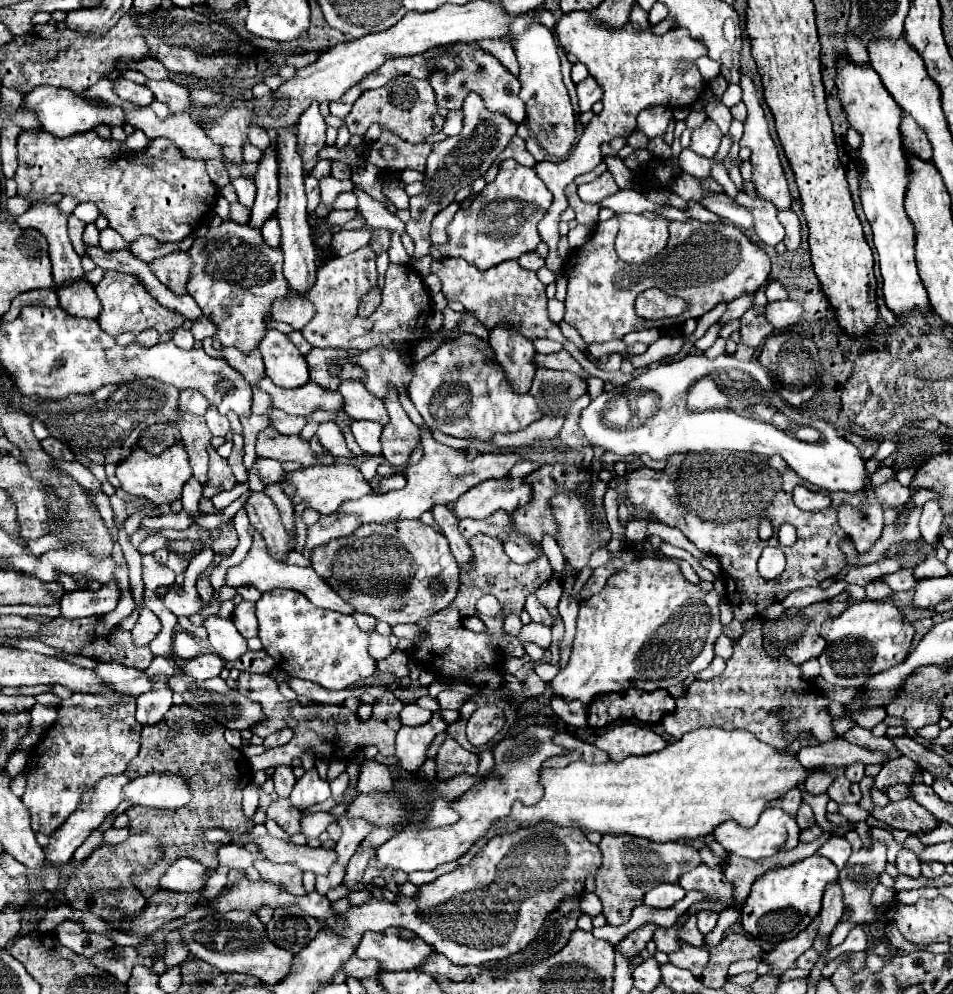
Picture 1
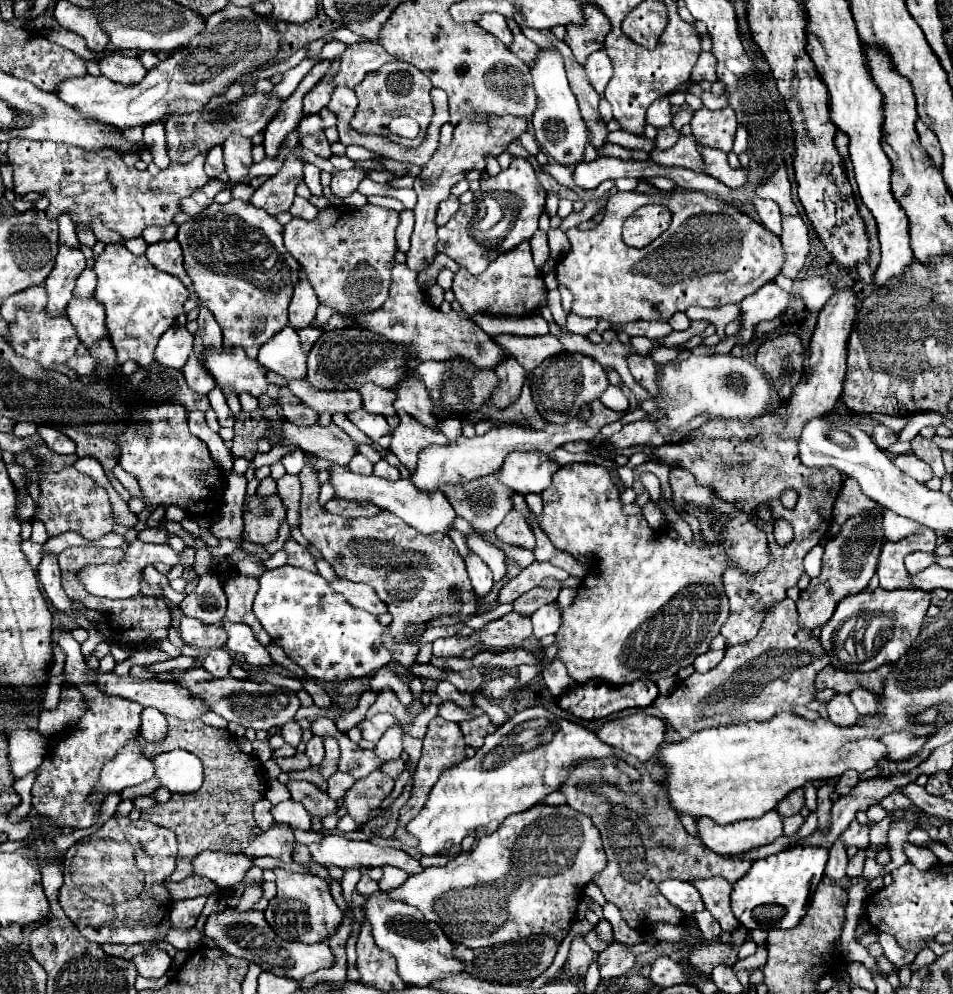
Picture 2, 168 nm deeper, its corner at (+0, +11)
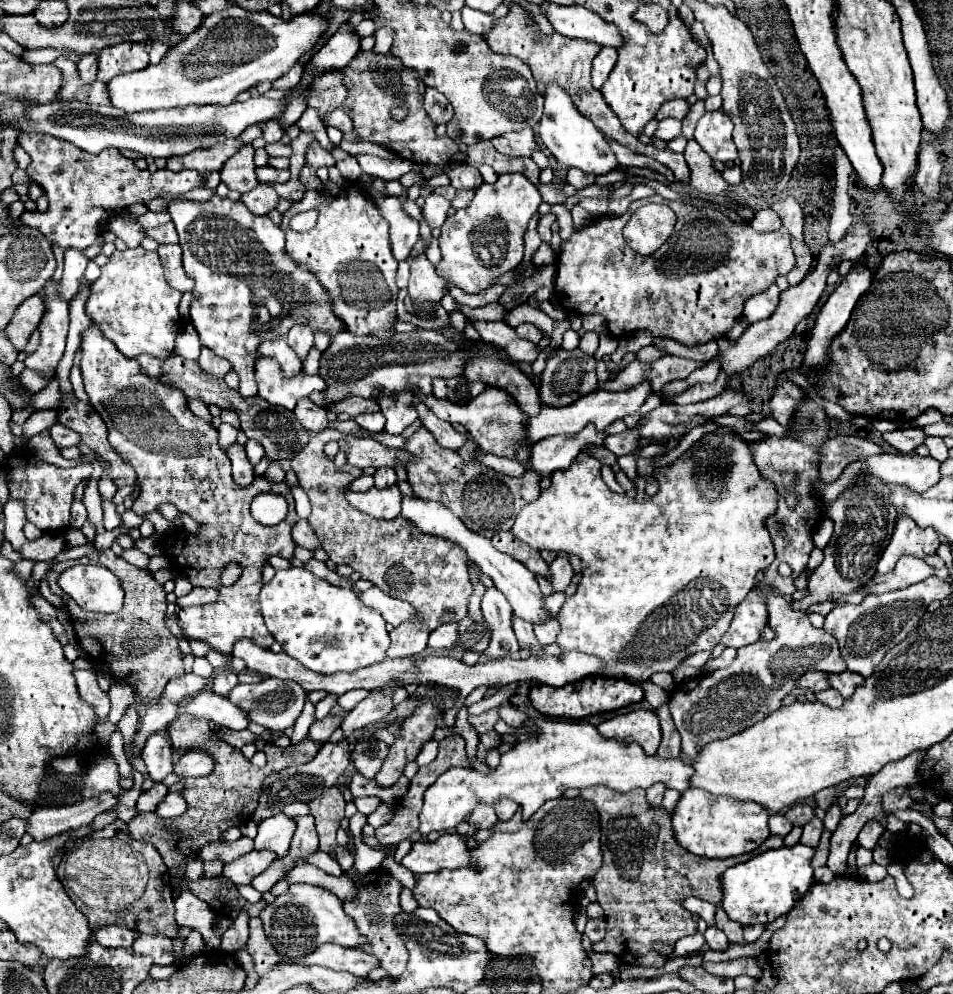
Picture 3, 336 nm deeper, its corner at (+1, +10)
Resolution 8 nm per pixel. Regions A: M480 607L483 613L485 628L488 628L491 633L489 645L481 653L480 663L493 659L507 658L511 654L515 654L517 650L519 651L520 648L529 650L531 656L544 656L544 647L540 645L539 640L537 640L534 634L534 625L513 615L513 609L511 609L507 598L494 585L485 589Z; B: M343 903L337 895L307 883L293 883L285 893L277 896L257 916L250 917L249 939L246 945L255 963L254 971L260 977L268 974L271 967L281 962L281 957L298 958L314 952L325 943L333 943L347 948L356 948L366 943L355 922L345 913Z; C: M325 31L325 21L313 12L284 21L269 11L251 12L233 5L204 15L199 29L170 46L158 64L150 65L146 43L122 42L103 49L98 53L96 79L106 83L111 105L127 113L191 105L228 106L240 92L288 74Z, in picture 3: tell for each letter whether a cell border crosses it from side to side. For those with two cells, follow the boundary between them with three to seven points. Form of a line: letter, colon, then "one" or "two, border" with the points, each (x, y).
A: two, border (514, 615), (511, 618), (511, 627), (520, 647)
B: two, border (259, 915), (263, 933), (272, 948), (281, 956)
C: two, border (149, 65), (143, 69), (115, 75), (106, 83)

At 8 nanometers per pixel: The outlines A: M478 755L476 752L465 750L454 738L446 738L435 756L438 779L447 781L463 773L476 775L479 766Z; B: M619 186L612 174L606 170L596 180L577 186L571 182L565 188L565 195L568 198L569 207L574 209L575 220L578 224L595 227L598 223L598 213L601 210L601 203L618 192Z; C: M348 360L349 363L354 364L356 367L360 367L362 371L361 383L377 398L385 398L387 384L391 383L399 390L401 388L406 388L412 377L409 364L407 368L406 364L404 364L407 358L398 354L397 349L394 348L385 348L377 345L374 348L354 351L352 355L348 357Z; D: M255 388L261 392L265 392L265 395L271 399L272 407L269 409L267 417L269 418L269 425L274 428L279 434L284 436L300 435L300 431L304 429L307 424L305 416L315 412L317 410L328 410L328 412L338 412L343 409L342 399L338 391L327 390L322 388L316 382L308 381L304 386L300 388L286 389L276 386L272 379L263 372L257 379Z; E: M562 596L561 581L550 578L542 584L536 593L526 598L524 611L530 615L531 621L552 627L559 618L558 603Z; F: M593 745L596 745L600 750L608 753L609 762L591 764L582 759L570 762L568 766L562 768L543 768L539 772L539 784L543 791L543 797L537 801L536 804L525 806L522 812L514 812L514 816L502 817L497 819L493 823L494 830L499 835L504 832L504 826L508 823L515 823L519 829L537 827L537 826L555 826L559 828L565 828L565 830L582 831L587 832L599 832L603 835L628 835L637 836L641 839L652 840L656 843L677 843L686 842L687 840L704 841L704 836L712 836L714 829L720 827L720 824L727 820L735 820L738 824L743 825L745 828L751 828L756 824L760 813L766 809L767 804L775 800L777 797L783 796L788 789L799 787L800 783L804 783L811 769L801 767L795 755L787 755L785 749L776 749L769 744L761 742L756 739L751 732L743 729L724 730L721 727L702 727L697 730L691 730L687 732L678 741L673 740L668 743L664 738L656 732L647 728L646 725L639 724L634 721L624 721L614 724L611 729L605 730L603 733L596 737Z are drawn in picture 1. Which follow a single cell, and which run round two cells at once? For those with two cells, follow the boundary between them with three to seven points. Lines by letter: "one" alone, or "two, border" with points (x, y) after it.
A: one
B: two, border (577, 186), (577, 195), (583, 201), (600, 204)
C: one
D: two, border (273, 407), (278, 407), (288, 414), (304, 417)
E: two, border (535, 593), (537, 599), (551, 616), (553, 624)
F: two, border (667, 745), (657, 751), (644, 755), (629, 755), (619, 761), (609, 761)

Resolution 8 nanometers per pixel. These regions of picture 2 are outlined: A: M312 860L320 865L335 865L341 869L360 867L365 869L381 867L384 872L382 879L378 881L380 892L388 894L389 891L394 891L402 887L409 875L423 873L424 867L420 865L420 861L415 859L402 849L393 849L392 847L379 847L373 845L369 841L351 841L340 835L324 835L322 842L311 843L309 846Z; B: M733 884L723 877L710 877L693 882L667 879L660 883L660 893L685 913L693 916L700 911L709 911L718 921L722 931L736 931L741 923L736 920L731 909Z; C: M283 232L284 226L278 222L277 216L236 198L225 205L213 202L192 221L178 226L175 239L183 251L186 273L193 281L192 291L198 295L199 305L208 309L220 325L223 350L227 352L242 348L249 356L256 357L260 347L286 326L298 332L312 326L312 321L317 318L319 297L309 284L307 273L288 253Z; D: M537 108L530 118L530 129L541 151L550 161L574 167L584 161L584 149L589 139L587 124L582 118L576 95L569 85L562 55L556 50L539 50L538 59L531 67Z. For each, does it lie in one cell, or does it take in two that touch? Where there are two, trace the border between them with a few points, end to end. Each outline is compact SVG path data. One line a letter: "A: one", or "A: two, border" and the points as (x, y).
A: two, border (381, 867), (383, 865), (395, 866), (409, 874)
B: two, border (692, 882), (691, 884), (701, 896), (705, 909)
C: two, border (300, 269), (298, 271), (298, 283), (288, 303), (289, 325)
D: one

